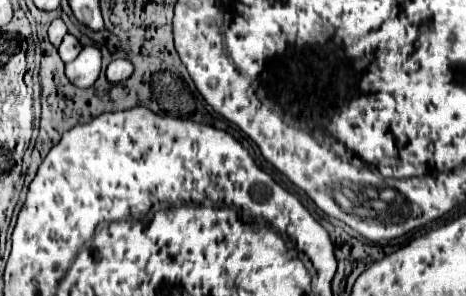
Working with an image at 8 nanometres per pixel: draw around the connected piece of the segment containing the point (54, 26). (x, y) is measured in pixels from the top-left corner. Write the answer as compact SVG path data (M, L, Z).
M61 18L53 20L53 22L51 22L51 26L49 26L49 42L57 48L57 46L61 44L61 40L63 40L63 36L65 36L65 34L67 34L67 28L65 28L63 20L61 20Z

